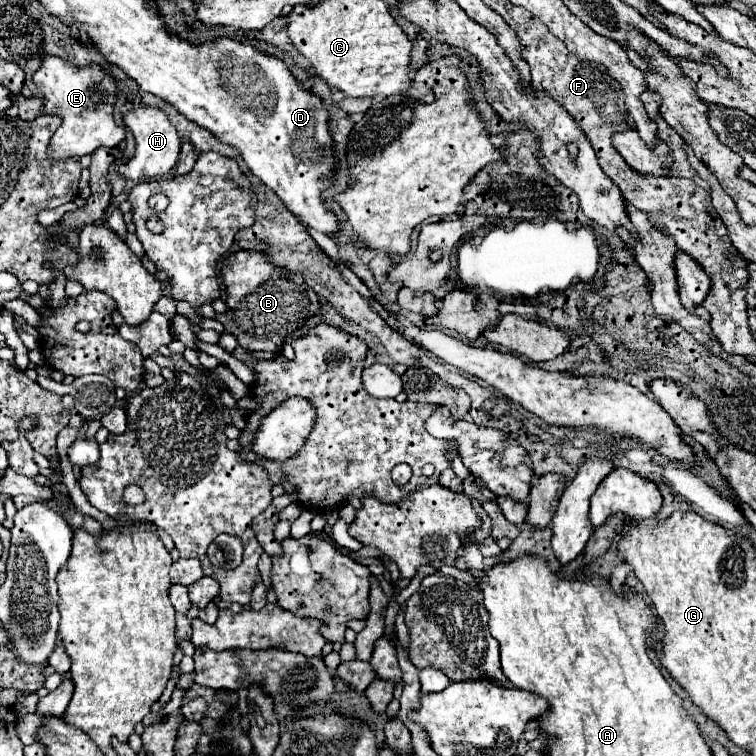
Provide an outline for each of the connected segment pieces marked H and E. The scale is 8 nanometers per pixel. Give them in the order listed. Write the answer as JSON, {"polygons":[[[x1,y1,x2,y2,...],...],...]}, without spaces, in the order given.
{"polygons":[[[138,107,132,109,124,115,124,123,128,129,132,129,134,137,136,137,136,153,134,157,120,167,120,175,124,175,126,179,140,183,144,179,158,179,164,177,172,171,172,167,178,161,180,155,180,137,178,137,178,129,170,123,168,113,158,109,158,107]],[[48,55,32,81,44,97,44,113,62,117,62,125,48,147,48,155,52,159,66,159,72,155,82,157,94,153,98,147,116,147,124,141,126,129,118,127,112,117,116,103,116,79,100,65,92,63,88,67,78,67,56,55]]]}

